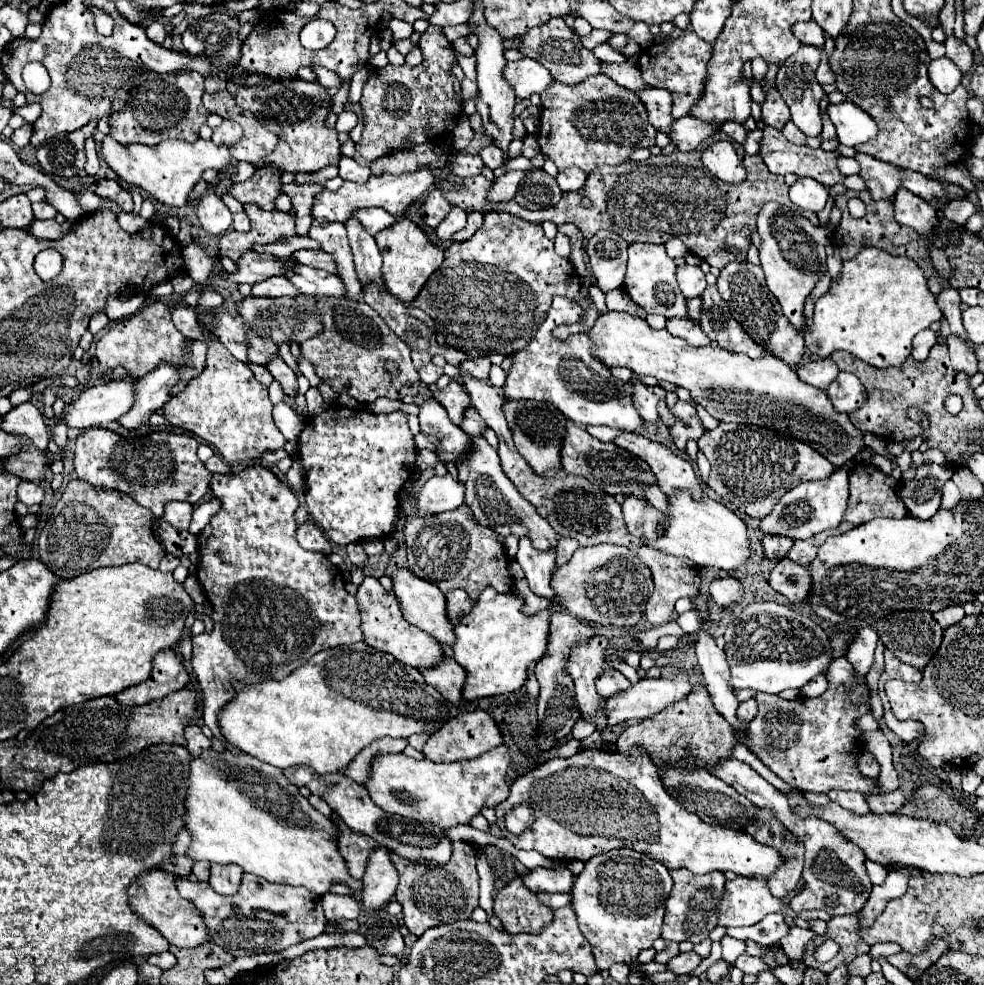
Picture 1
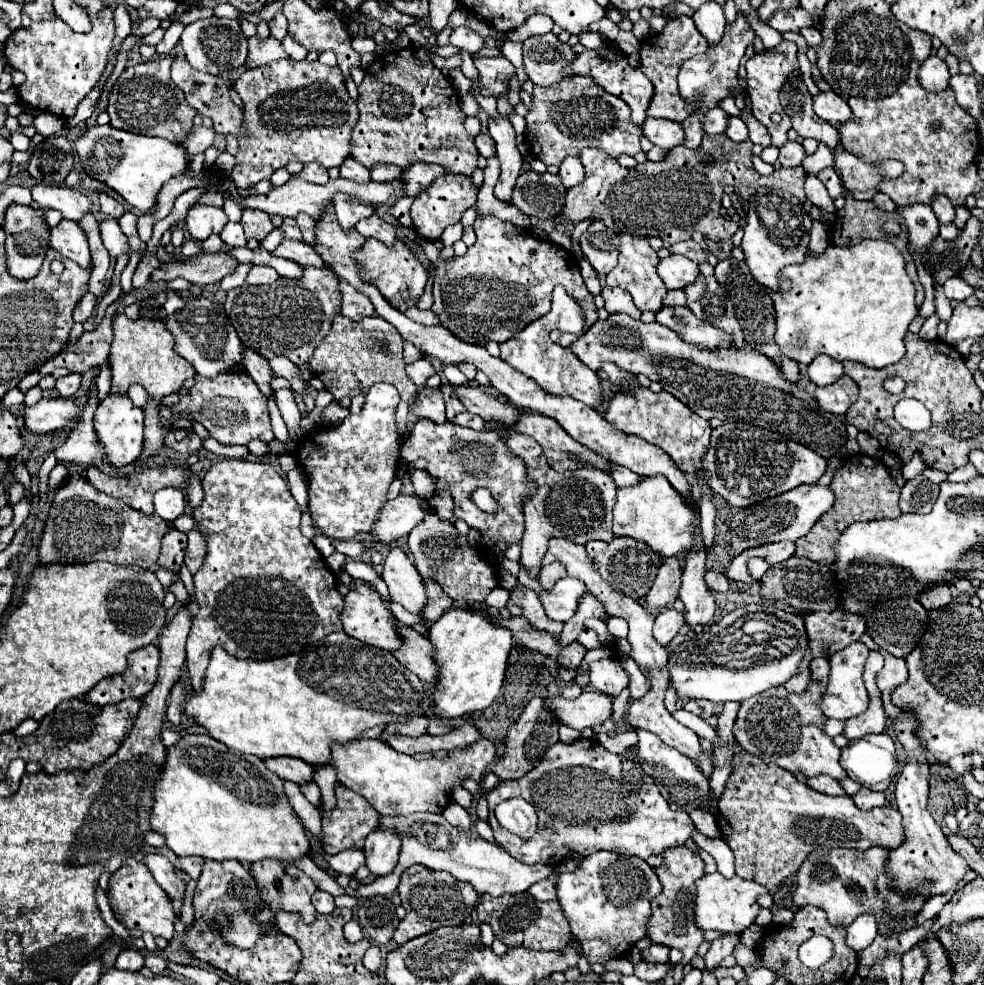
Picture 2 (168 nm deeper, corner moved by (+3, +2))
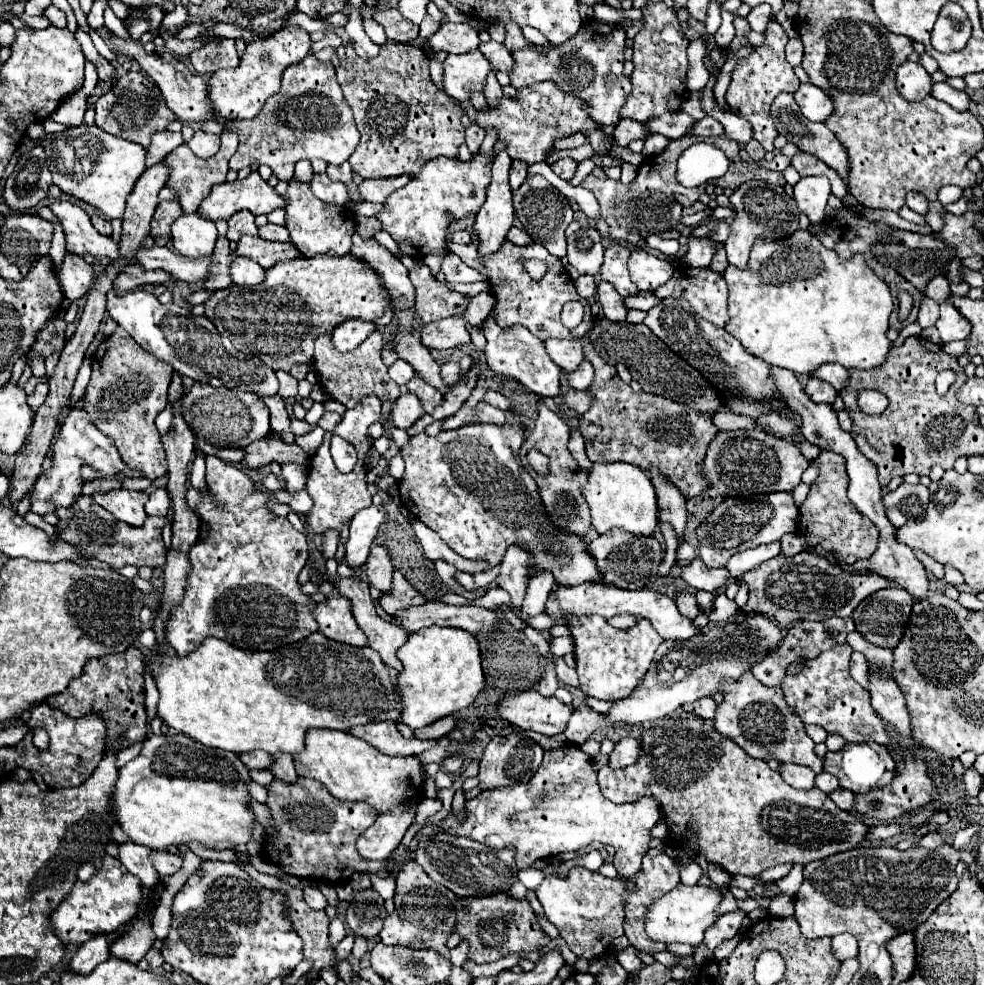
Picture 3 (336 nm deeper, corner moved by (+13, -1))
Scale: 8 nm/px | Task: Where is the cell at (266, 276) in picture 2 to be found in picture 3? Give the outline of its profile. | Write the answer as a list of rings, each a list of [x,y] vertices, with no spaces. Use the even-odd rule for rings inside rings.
[[[238,256],[230,264],[230,278],[234,284],[240,284],[240,286],[256,286],[256,284],[262,284],[264,268],[250,258]]]

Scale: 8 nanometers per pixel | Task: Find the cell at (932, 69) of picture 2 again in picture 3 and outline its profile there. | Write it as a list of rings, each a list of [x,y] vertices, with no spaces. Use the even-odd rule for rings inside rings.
[[[904,62],[896,70],[896,86],[904,100],[918,102],[930,94],[930,74],[918,62]]]

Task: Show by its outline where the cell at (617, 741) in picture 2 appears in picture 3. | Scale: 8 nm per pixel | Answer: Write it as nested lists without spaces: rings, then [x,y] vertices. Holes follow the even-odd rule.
[[[692,714],[682,718],[666,718],[662,724],[652,724],[642,732],[640,756],[636,764],[610,770],[608,764],[598,772],[598,784],[602,794],[614,804],[636,802],[638,798],[652,796],[660,804],[660,824],[666,826],[666,844],[682,850],[692,844],[690,832],[696,824],[696,854],[702,854],[708,862],[720,866],[728,874],[758,876],[776,864],[808,864],[826,856],[856,848],[866,834],[866,826],[850,812],[840,810],[830,802],[830,796],[818,788],[796,790],[788,786],[776,770],[770,770],[764,760],[748,756],[738,744],[722,736],[714,728],[714,720],[704,720]]]

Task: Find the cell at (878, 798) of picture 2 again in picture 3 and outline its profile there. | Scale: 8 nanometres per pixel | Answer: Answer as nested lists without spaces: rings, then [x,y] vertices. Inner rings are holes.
[[[838,788],[834,792],[830,792],[830,798],[832,802],[840,808],[840,810],[852,810],[852,804],[854,804],[854,794],[846,788]]]

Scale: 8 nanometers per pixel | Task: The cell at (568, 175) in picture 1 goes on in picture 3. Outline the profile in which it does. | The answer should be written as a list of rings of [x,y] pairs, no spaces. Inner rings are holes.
[[[562,158],[558,162],[554,162],[550,168],[554,170],[556,176],[560,176],[562,180],[570,180],[574,174],[576,174],[576,162],[572,158]]]

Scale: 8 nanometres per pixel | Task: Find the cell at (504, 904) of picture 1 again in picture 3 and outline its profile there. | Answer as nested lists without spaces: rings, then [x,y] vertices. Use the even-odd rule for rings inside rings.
[[[506,892],[478,898],[460,898],[456,906],[456,932],[468,940],[468,960],[476,964],[496,962],[512,952],[534,952],[538,946],[546,946],[550,938],[536,922],[534,910],[526,900],[516,900]]]

